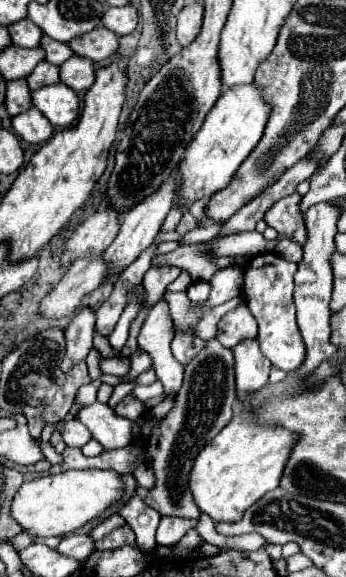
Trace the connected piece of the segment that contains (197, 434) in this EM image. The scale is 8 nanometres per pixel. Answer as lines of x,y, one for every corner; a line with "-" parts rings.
216,338
186,366
184,384
176,396
174,408
160,420
148,438
148,462
154,470
156,484
146,496
146,504
156,508
160,516
200,518
200,510
190,496
190,470
194,458
232,418
232,404
236,402
234,386
234,354

